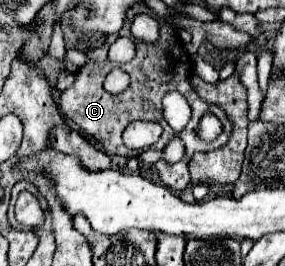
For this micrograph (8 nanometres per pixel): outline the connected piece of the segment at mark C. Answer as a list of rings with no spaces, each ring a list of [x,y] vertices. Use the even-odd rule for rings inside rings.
[[[162,22],[160,26],[160,38],[156,40],[156,48],[136,48],[136,58],[124,66],[120,66],[122,70],[126,70],[130,74],[130,86],[128,90],[120,92],[118,96],[112,96],[108,94],[104,88],[102,88],[102,82],[108,74],[108,70],[114,68],[114,62],[108,60],[108,48],[114,40],[104,40],[102,46],[102,52],[94,52],[94,62],[88,62],[86,66],[82,66],[78,72],[76,72],[76,82],[62,92],[60,96],[60,110],[64,116],[72,118],[72,122],[80,128],[80,132],[92,136],[106,154],[114,156],[114,144],[122,144],[122,132],[126,130],[126,124],[130,124],[132,120],[150,120],[150,122],[158,122],[164,132],[160,136],[160,142],[154,144],[156,150],[164,150],[168,146],[168,142],[176,136],[176,132],[168,126],[168,122],[164,120],[162,116],[162,98],[166,92],[180,92],[190,108],[192,108],[192,118],[190,122],[186,124],[186,128],[180,132],[180,138],[184,142],[184,158],[176,164],[170,164],[166,160],[162,160],[162,172],[160,172],[160,160],[154,164],[154,172],[158,172],[160,180],[172,188],[172,190],[184,190],[190,182],[190,174],[188,174],[188,162],[190,162],[190,156],[196,154],[196,152],[208,152],[208,150],[214,150],[218,146],[222,146],[230,134],[232,134],[232,126],[230,126],[230,120],[226,118],[226,114],[218,108],[218,106],[210,106],[206,104],[204,100],[200,100],[196,96],[196,92],[192,90],[190,86],[190,74],[192,74],[192,64],[190,64],[190,58],[186,56],[180,40],[174,36],[174,30],[168,22]],[[148,60],[148,68],[144,68],[144,62]],[[204,114],[214,114],[220,122],[222,122],[222,134],[212,140],[212,142],[204,142],[198,138],[198,126],[200,126],[200,118]]]

